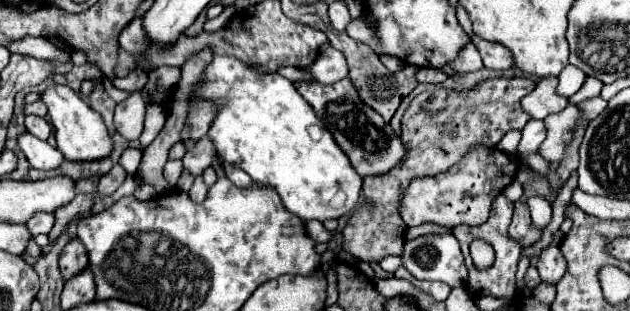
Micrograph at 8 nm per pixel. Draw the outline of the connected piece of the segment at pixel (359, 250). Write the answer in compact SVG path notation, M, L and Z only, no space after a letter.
M526 77L514 79L486 79L472 89L436 89L434 93L420 93L408 105L402 117L404 159L384 175L364 177L364 195L374 203L374 209L362 205L342 231L342 249L366 263L380 263L388 255L402 253L406 223L398 215L398 201L412 177L436 175L458 163L470 149L478 145L494 147L506 131L522 129L530 115L520 107L520 99L528 95L536 83Z

